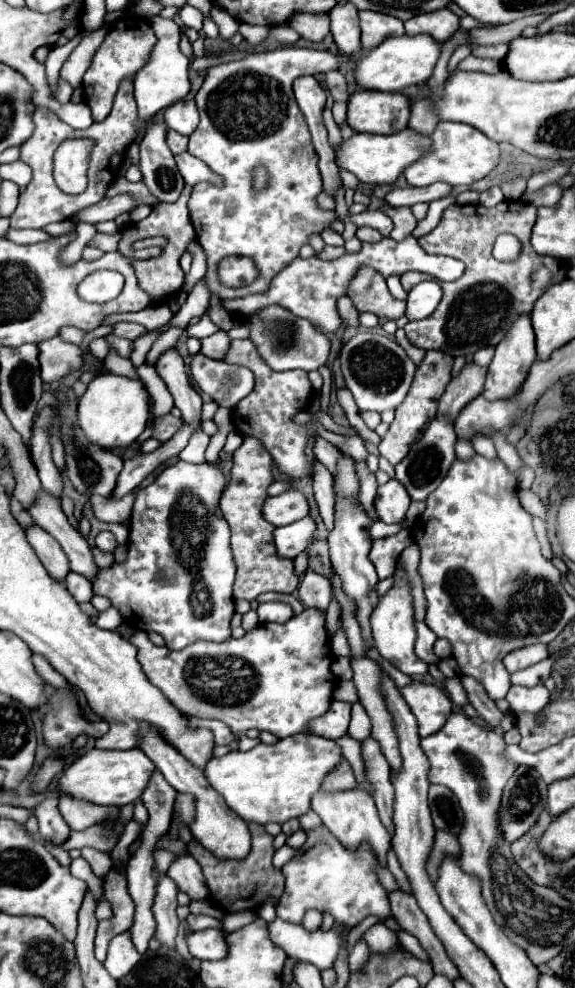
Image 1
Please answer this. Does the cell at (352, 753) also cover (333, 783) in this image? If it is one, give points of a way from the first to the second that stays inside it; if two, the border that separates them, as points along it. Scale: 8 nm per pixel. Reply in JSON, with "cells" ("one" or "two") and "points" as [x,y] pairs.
{"cells":"two","points":[[345,761],[349,762],[349,764],[351,765],[351,768],[355,773],[355,778],[357,779],[357,782],[360,784],[360,787]]}

